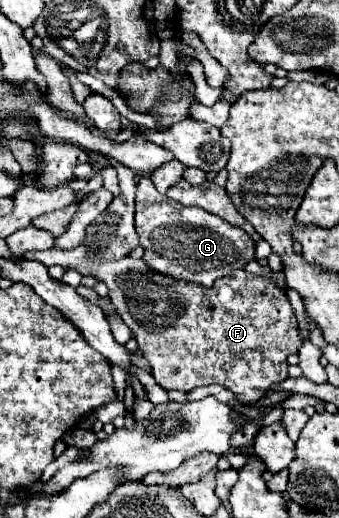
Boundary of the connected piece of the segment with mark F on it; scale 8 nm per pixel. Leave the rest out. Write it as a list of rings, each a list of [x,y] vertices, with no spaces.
[[[77,246],[73,250],[49,248],[45,252],[29,252],[25,258],[37,260],[45,266],[59,264],[65,268],[75,268],[83,276],[93,276],[105,282],[117,314],[131,328],[133,338],[139,342],[139,350],[153,368],[153,378],[165,390],[191,392],[197,386],[221,384],[231,392],[235,392],[241,402],[255,402],[275,382],[287,378],[287,356],[295,354],[301,346],[301,338],[297,332],[297,318],[285,296],[285,290],[283,288],[279,290],[277,284],[269,284],[269,280],[253,276],[245,270],[235,272],[231,276],[223,276],[209,290],[209,288],[197,288],[195,284],[177,284],[167,276],[157,276],[157,272],[147,268],[143,260],[133,260],[133,258],[99,260],[97,254],[85,246]]]

